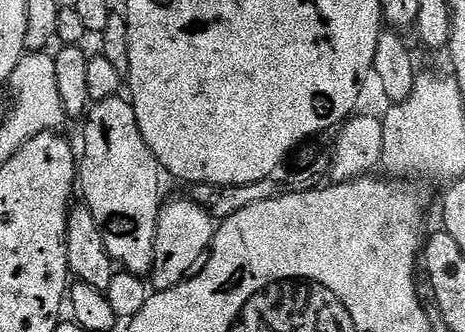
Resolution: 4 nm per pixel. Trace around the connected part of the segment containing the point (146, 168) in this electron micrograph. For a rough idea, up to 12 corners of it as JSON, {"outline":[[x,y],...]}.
{"outline":[[134,104],[84,116],[77,177],[115,264],[149,276],[164,172]]}

